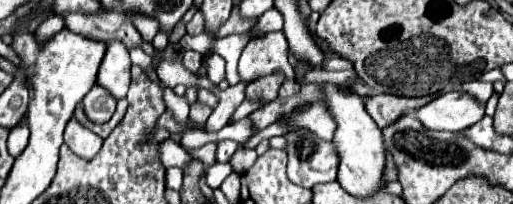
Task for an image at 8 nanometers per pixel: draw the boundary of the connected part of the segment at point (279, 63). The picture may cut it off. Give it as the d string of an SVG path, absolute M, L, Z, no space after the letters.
M283 31L265 33L264 37L251 39L238 61L239 77L243 83L255 81L263 75L283 71L285 81L279 89L279 99L293 97L301 91L301 85L295 79L295 71L289 63L291 49Z

